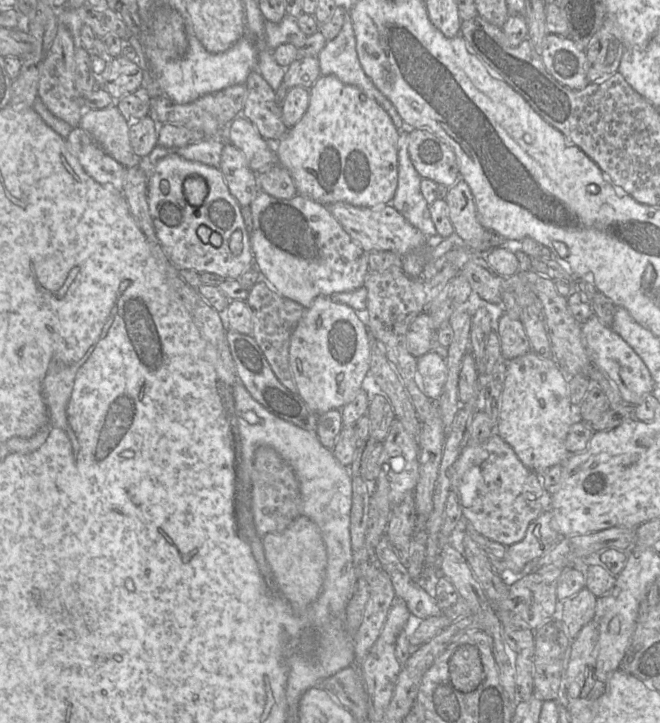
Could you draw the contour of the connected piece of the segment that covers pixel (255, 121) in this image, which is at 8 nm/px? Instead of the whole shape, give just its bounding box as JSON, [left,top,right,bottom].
[241,68,288,140]

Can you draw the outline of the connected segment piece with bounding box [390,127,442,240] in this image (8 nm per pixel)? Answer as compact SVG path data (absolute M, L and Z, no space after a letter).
M409 128L398 129L398 184L391 205L429 240L442 239L432 221L429 204L421 193L422 177L414 168L408 151Z

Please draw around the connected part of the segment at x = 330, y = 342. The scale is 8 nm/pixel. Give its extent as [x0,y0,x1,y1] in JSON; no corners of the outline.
[289,295,370,415]

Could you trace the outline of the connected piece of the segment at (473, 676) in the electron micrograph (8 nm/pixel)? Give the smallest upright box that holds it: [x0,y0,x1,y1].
[449,645,484,693]

